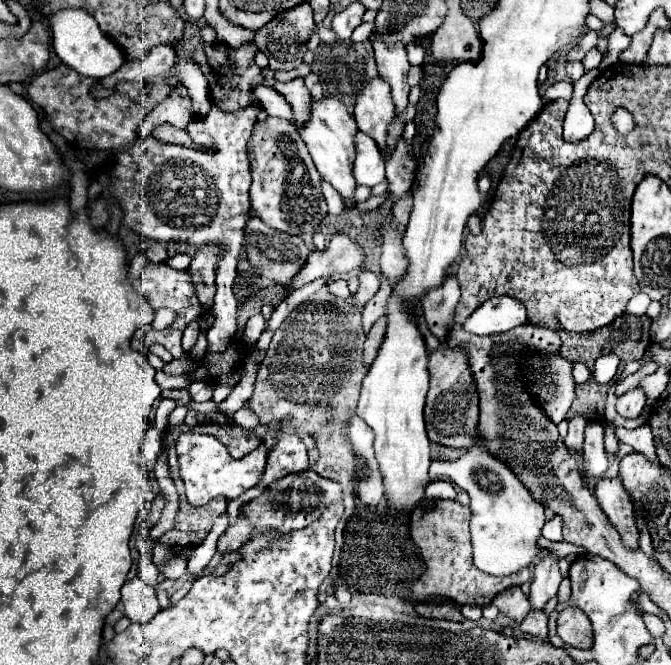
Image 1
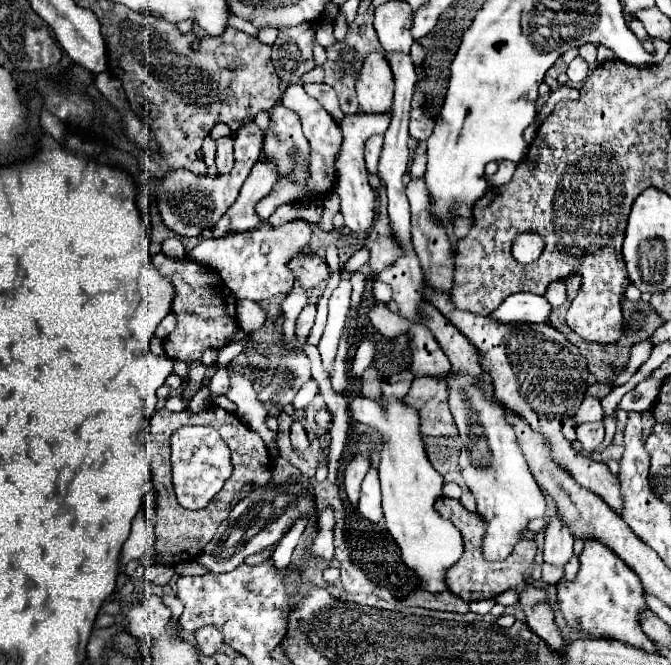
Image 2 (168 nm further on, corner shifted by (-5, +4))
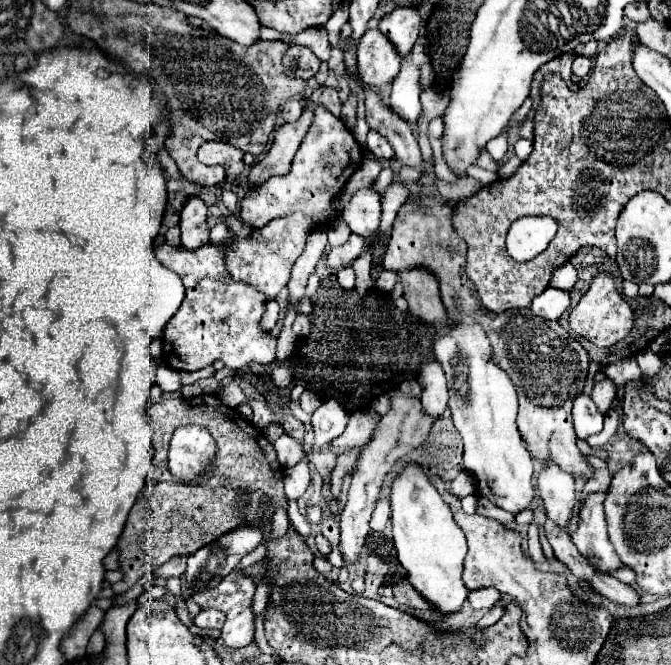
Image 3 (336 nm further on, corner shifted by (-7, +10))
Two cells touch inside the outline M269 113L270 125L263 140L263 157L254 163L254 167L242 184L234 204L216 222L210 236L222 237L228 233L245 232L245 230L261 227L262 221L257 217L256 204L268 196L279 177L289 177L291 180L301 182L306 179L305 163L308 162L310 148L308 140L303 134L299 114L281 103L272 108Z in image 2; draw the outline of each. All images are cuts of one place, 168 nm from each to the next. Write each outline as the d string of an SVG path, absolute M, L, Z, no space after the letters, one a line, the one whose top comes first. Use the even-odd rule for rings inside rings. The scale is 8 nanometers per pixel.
M281 103L269 113L270 125L265 132L262 156L276 161L279 177L304 182L310 148L299 114Z
M260 157L242 184L234 204L216 222L210 236L222 237L228 233L245 232L261 227L262 221L257 217L256 204L268 196L278 179L276 161Z

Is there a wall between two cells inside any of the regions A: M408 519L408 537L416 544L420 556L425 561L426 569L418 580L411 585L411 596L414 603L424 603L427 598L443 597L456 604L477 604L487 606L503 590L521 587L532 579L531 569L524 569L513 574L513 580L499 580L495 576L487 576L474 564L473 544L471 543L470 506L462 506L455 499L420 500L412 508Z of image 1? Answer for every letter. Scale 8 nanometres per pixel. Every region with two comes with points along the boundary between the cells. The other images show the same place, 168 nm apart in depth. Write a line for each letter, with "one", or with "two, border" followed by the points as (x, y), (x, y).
A: one

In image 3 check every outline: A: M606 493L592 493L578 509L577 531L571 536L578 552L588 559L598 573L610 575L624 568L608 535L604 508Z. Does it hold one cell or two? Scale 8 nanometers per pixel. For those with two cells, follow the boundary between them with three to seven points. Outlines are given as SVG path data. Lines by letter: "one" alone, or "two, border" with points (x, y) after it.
A: one

